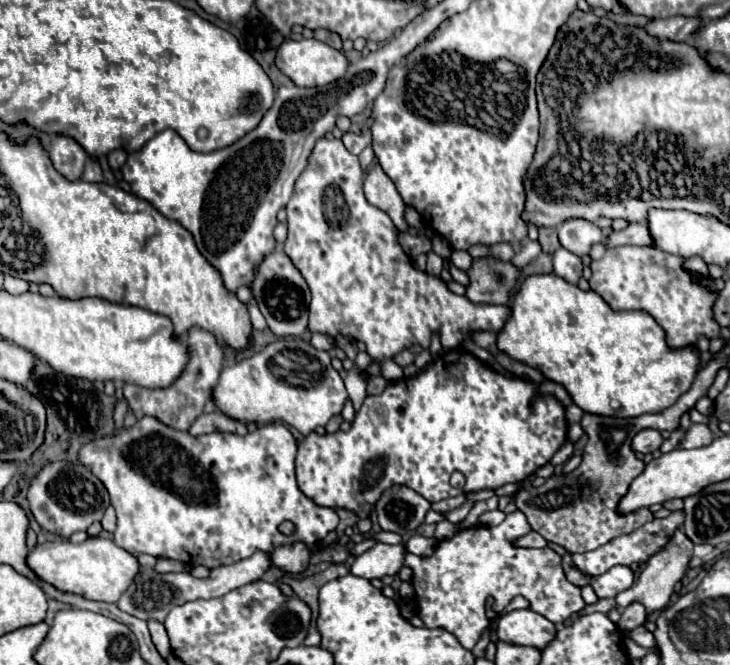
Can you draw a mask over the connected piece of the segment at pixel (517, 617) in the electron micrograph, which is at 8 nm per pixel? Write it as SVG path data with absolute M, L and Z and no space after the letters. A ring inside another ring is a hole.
M532 609L510 611L500 617L496 627L496 635L500 641L528 645L536 649L544 649L554 633L556 633L554 623L548 623L548 619L544 619Z

